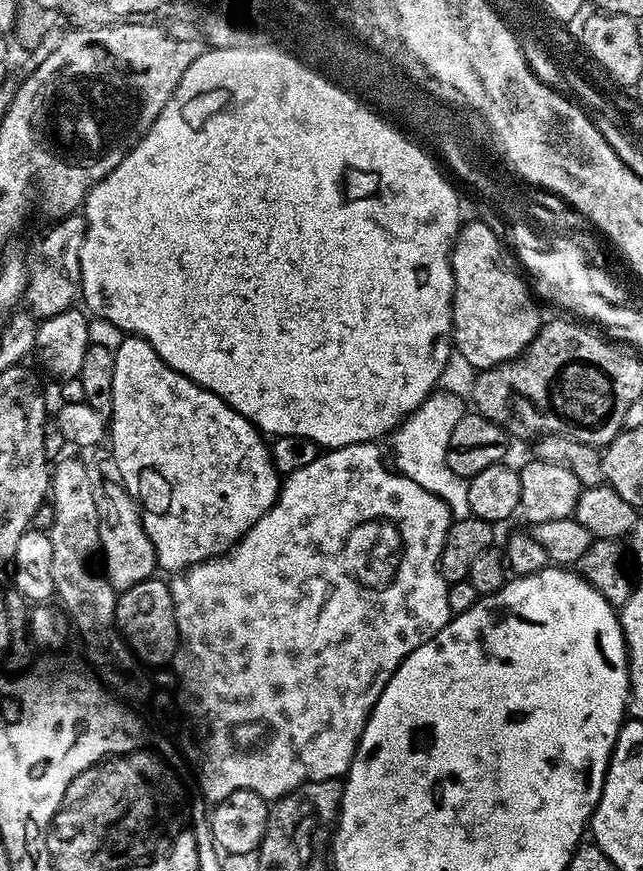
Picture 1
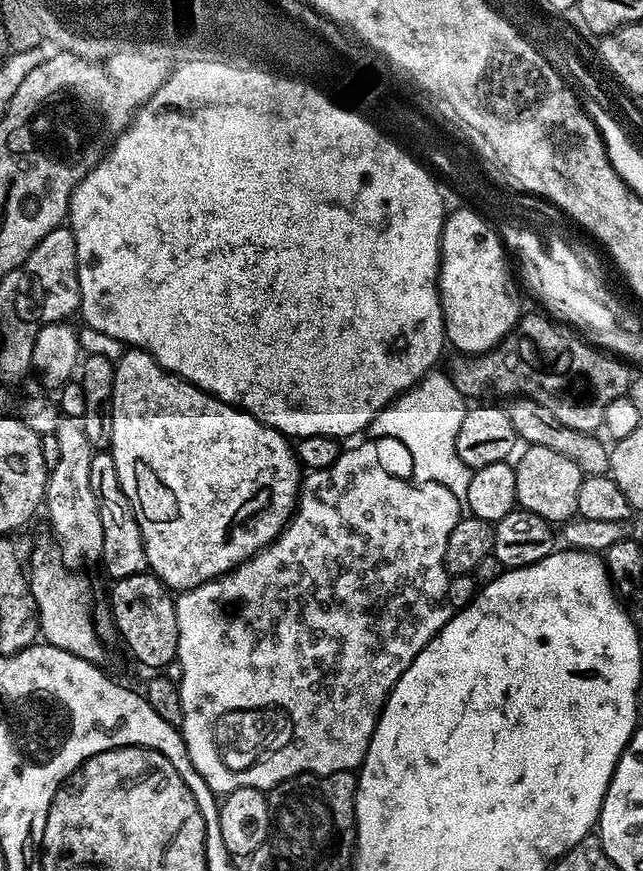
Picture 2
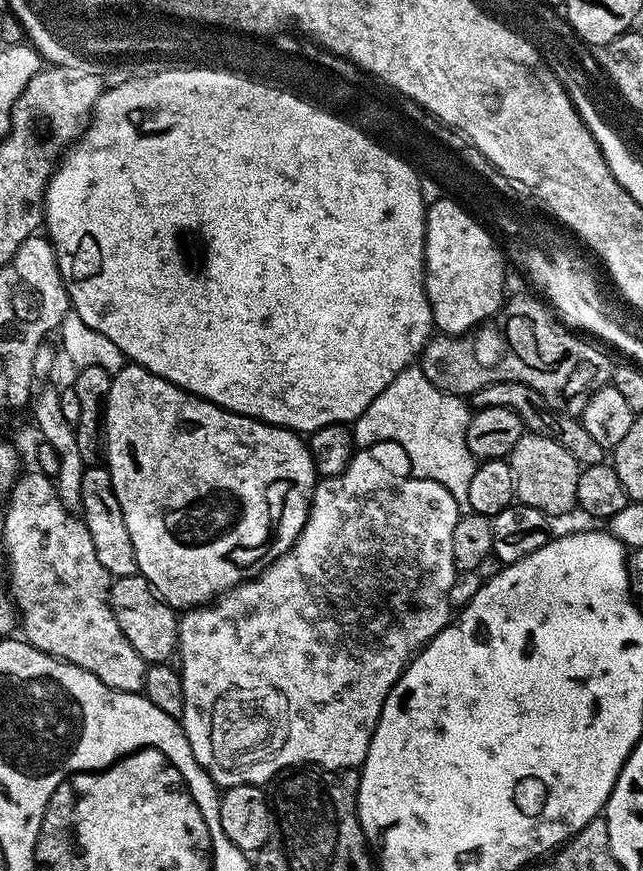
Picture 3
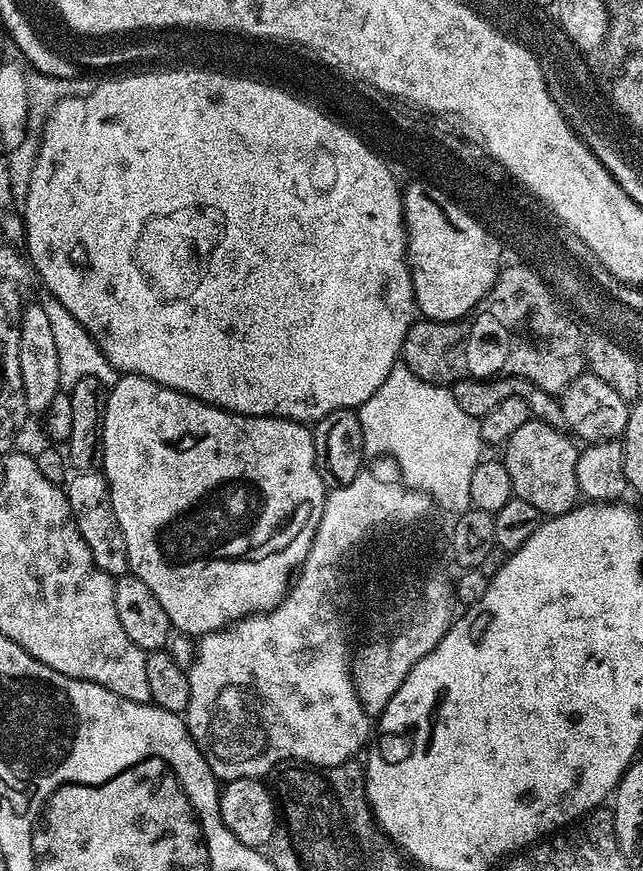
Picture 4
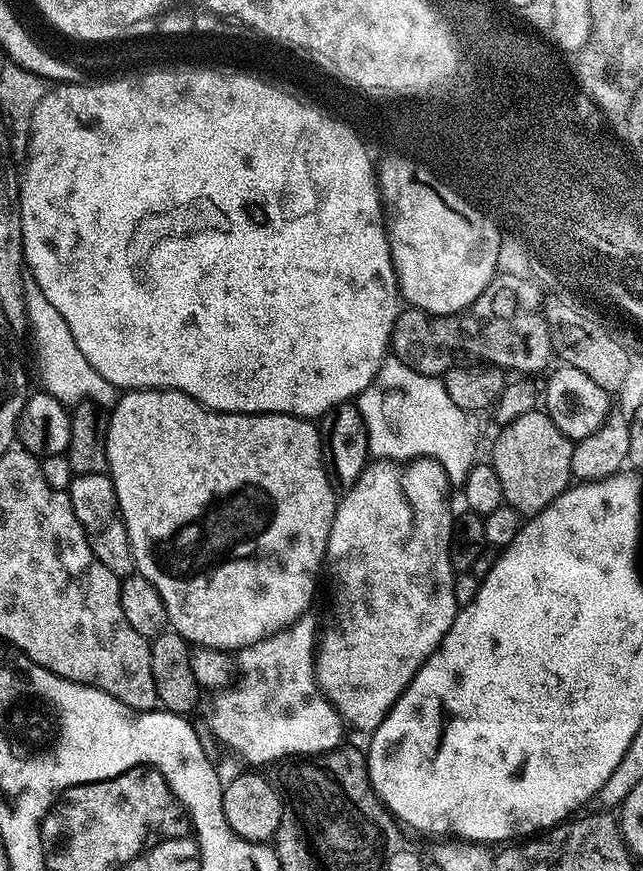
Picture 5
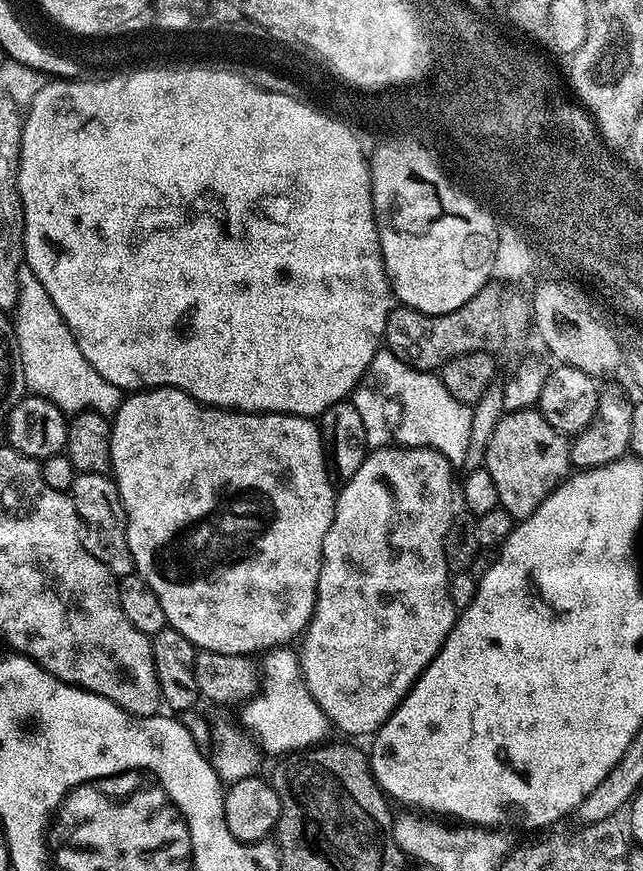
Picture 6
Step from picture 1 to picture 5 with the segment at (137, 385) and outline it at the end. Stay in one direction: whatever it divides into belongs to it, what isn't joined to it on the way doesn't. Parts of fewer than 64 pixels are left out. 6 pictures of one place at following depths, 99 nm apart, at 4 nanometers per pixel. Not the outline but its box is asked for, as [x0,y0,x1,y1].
[107,388,338,650]

